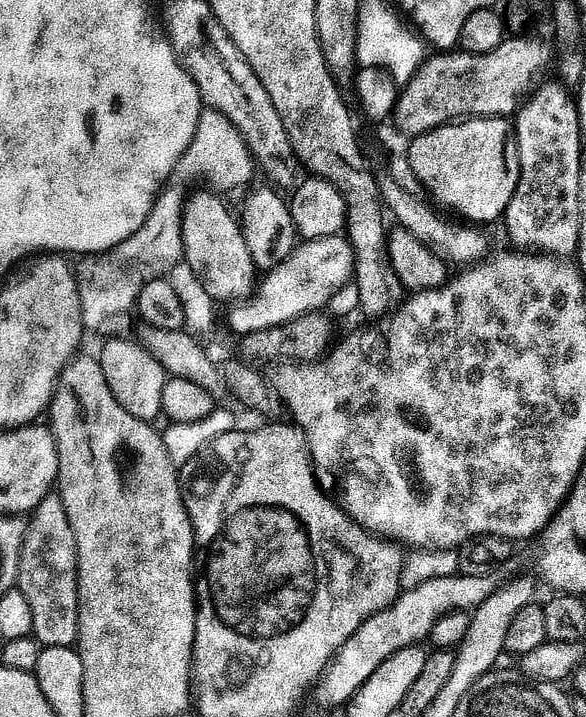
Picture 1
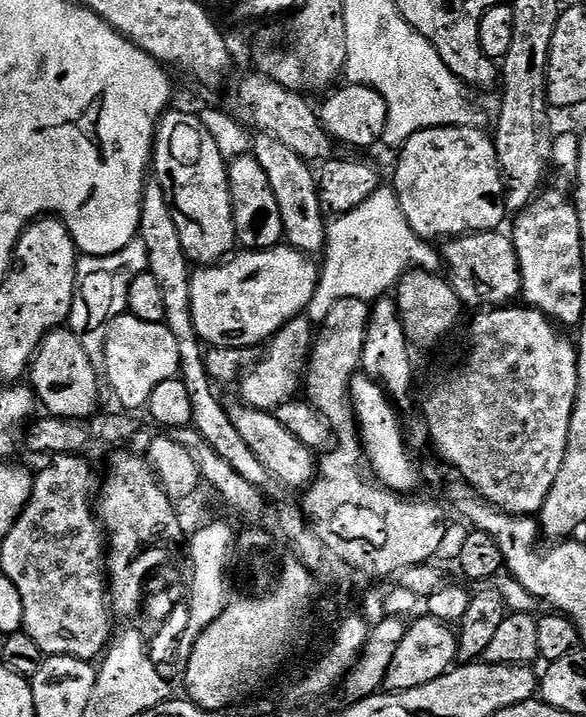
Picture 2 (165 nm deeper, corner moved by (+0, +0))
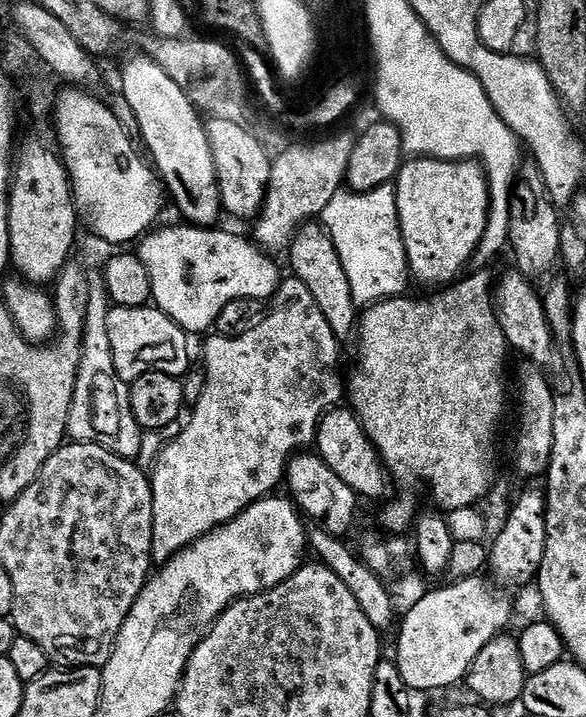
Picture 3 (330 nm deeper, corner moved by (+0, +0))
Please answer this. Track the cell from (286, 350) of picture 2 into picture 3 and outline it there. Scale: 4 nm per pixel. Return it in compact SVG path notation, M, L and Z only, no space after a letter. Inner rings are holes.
M281 279L270 307L272 313L241 336L207 337L202 359L205 390L191 409L188 425L160 449L156 466L150 472L154 502L152 558L157 565L167 564L196 540L229 524L252 504L273 495L276 487L285 483L293 456L317 443L320 420L325 413L335 409L343 396L345 399L345 377L343 380L336 373L340 368L342 344L334 330L330 330L330 322L326 322L322 310L318 310L314 294L306 290L306 282Z

